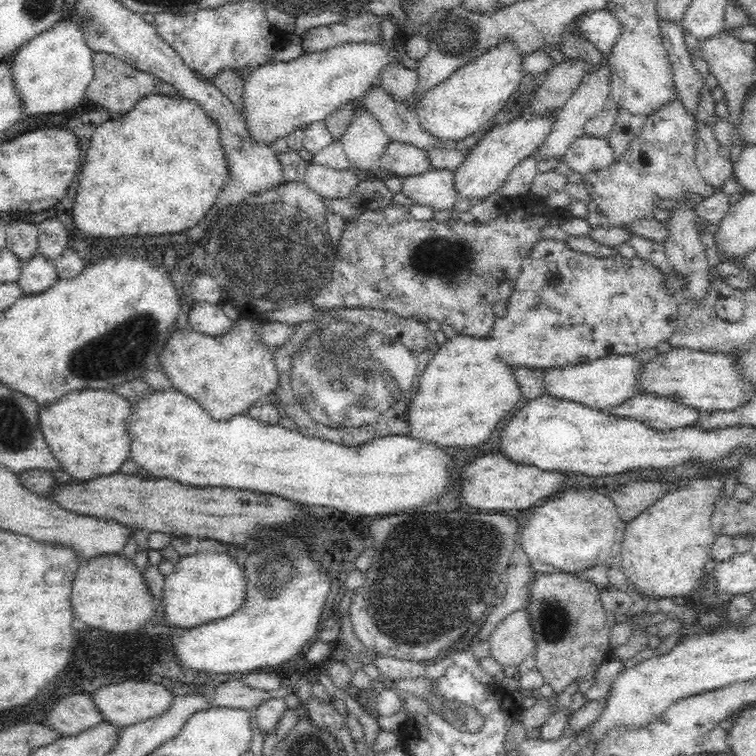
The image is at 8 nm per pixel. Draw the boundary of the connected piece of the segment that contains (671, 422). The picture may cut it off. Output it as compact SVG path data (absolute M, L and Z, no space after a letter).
M632 394L620 401L620 404L612 405L609 415L613 418L638 420L648 428L667 431L692 426L698 412L668 398L657 398L652 394Z

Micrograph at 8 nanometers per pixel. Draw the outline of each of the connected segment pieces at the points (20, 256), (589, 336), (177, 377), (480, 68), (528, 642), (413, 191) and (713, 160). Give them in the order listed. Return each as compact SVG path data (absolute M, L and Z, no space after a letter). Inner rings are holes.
M18 218L6 227L7 249L12 252L21 263L34 258L37 254L38 229L30 218L28 222L22 222Z
M556 238L550 240L537 241L530 252L523 258L523 268L518 276L517 284L514 287L514 294L508 299L506 312L504 316L495 316L491 327L484 338L496 343L496 359L508 367L532 367L535 369L545 369L552 365L563 364L582 364L587 360L598 358L632 355L665 342L674 332L677 319L677 301L663 294L662 280L663 274L656 269L651 262L642 260L641 258L623 258L619 254L608 257L592 257L586 254L578 254L564 246L564 243Z
M241 317L238 321L240 321L240 326L228 336L206 336L194 329L172 332L157 354L157 366L165 374L169 386L195 400L213 422L223 422L230 420L232 416L246 414L258 399L272 393L278 380L273 368L272 353L268 353L264 347L256 347L251 337L253 326L258 322L249 317Z
M498 46L470 64L458 68L452 76L432 87L419 99L418 107L414 111L420 126L432 138L452 142L460 142L476 132L487 129L494 115L506 106L510 94L516 90L524 74L518 66L521 58L522 56L515 54L509 46Z
M528 608L516 609L507 616L488 640L491 656L504 666L519 665L536 649L534 621Z
M442 169L404 175L400 178L400 194L404 194L412 205L419 204L433 211L450 210L456 203L452 175L452 172Z
M706 86L702 96L700 118L695 123L698 126L698 139L695 140L696 162L702 178L715 188L722 187L724 180L733 176L733 164L718 153L720 147L712 132L712 123L716 118L715 100L710 95L710 87Z

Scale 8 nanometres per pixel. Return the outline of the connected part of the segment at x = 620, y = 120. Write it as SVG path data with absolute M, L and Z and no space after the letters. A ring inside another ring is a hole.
M613 105L615 112L614 122L607 134L610 145L614 147L614 156L617 159L627 149L628 143L639 135L647 115L633 113L624 107Z

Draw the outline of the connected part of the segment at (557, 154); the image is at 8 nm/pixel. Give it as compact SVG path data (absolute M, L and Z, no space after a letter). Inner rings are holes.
M600 66L598 74L585 76L580 86L573 92L572 96L553 114L549 115L549 125L546 134L540 139L536 148L532 151L531 157L538 163L548 160L562 160L570 145L583 135L583 124L597 110L603 108L609 96L607 85L607 68Z

